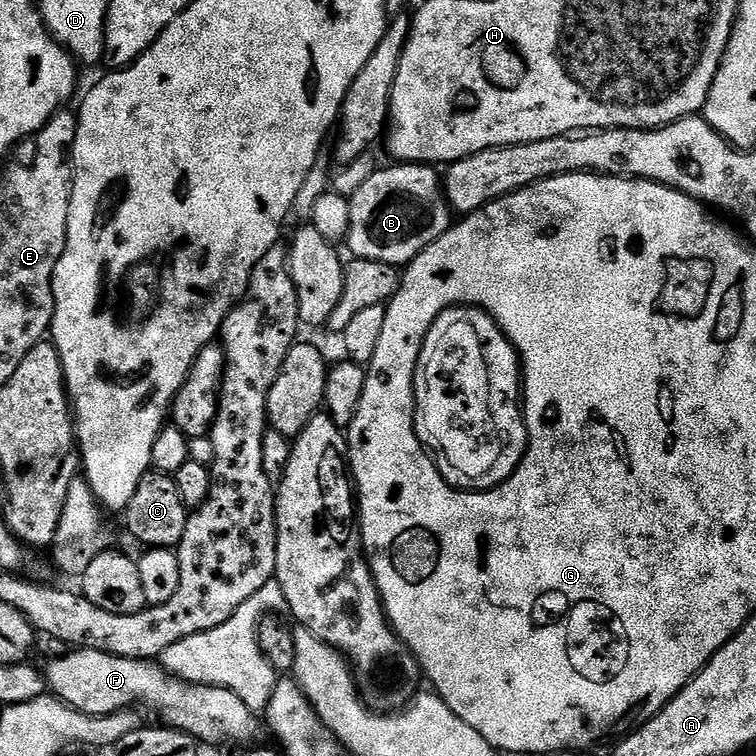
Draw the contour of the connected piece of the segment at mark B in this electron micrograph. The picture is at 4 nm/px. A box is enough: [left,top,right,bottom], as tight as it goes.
[346,162,454,266]

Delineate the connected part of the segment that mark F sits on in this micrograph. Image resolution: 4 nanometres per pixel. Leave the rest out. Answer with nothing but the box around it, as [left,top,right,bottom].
[43,648,262,746]

